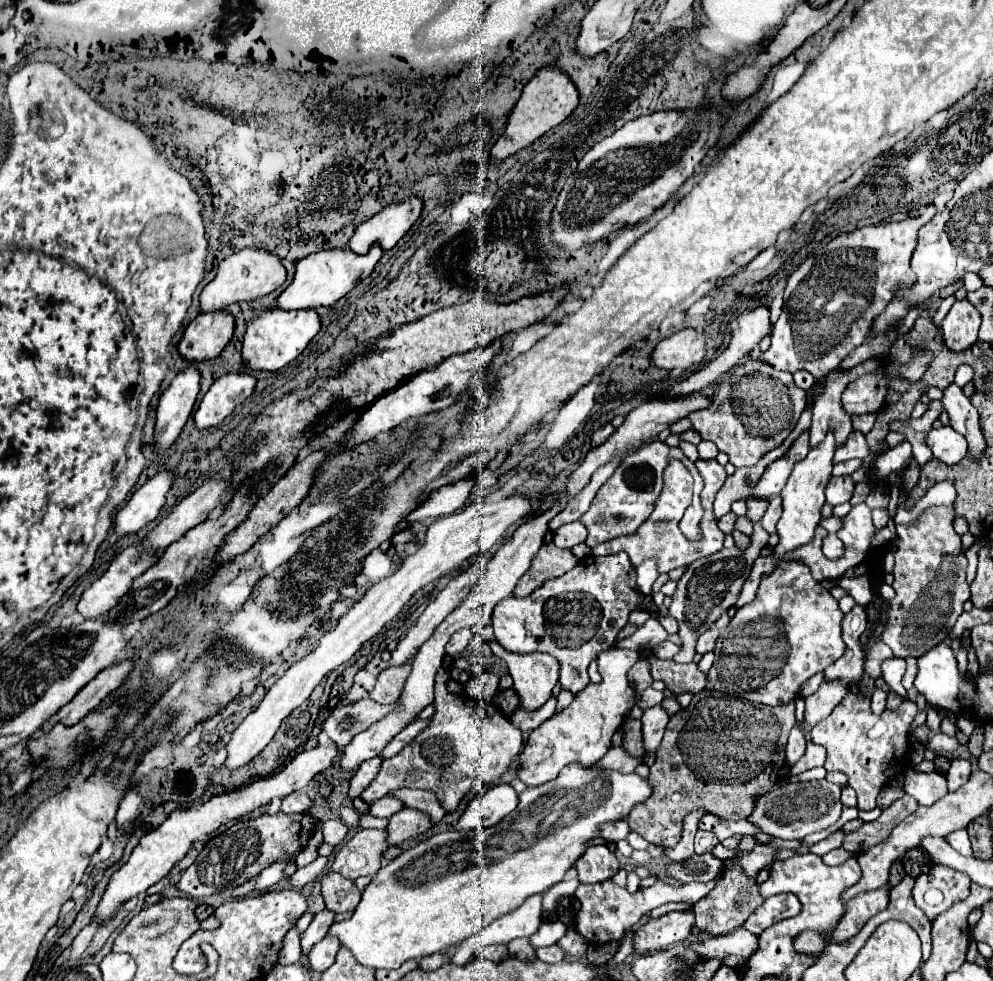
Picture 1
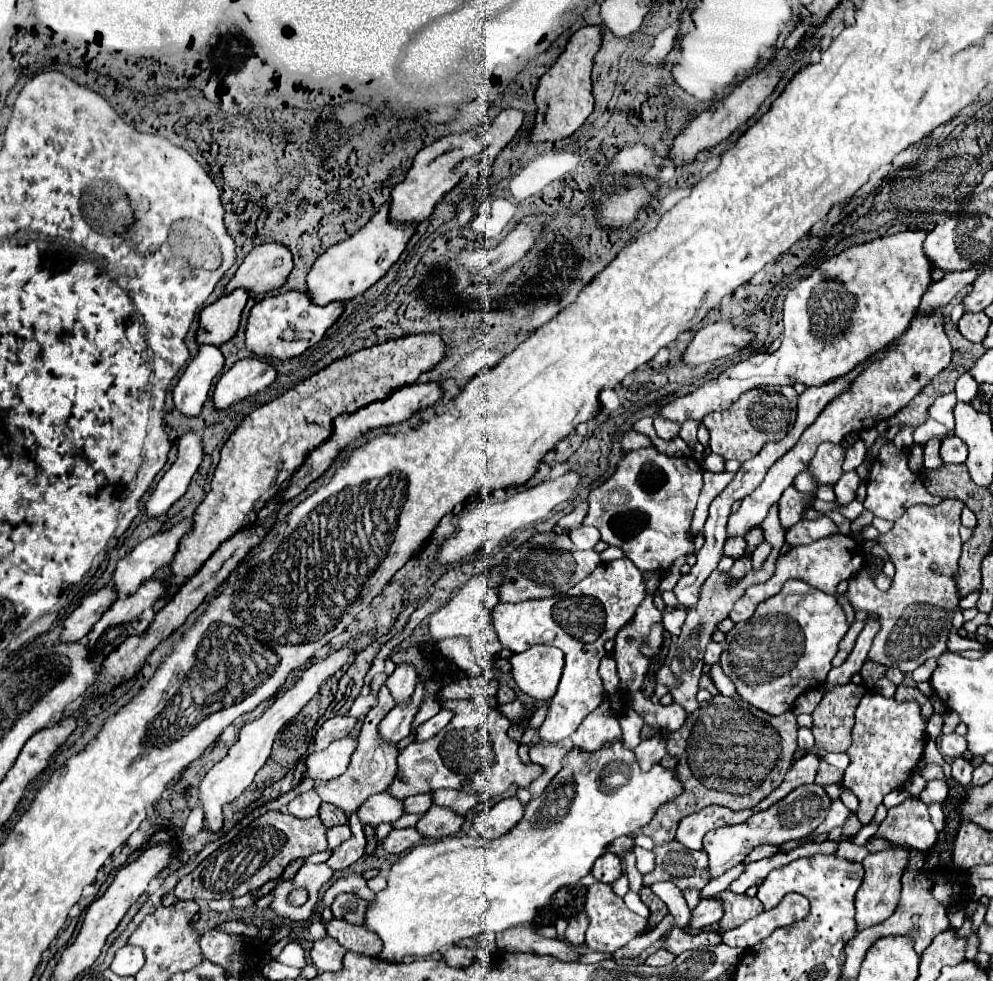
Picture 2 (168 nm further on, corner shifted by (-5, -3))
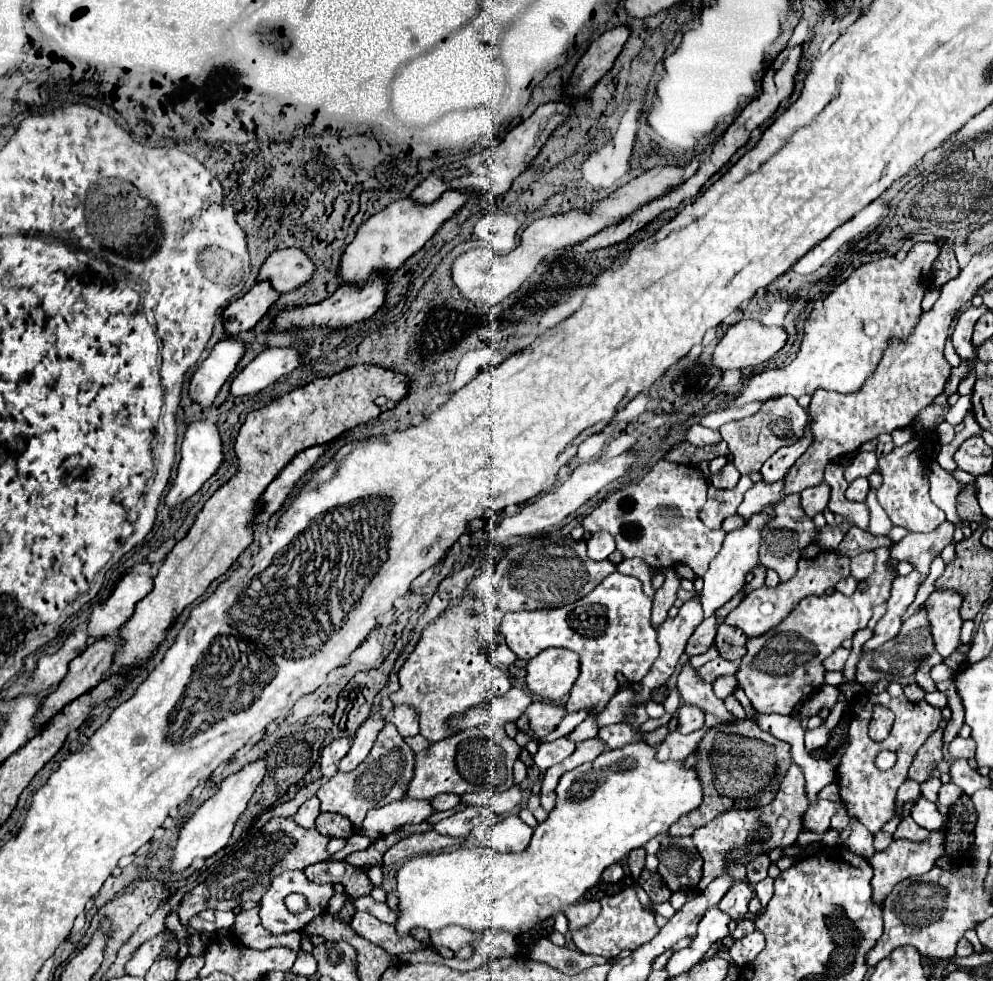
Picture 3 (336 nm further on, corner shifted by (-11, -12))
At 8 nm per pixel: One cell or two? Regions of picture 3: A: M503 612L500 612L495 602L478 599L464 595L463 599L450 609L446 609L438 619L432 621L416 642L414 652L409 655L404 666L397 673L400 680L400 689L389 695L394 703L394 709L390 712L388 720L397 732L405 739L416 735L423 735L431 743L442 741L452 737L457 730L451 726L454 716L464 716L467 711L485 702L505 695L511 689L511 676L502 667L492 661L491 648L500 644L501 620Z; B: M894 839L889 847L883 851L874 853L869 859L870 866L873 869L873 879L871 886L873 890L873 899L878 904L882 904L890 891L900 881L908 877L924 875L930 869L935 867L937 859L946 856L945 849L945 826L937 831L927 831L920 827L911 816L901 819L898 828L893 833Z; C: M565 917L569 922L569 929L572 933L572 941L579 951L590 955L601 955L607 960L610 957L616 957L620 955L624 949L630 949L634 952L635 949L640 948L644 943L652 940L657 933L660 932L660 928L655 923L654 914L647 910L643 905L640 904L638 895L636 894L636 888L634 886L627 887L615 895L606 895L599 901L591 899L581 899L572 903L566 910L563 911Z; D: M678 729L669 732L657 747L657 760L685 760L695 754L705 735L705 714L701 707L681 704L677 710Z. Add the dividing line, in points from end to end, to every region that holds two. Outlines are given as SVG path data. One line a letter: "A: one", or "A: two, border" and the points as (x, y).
A: two, border (394, 706), (396, 704), (406, 704), (416, 714), (419, 733)
B: two, border (930, 832), (922, 840), (912, 840), (904, 837), (894, 838)
C: two, border (599, 901), (600, 909), (595, 918), (582, 928), (571, 930)
D: two, border (704, 728), (686, 733), (676, 730)

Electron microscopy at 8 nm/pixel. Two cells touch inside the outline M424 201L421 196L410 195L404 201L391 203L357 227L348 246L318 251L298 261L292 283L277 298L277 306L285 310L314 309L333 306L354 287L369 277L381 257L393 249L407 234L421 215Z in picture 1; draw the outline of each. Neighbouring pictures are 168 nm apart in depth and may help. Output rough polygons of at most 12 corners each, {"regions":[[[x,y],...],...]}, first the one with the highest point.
{"regions":[[[421,196],[386,205],[357,227],[348,247],[393,249],[419,219]],[[373,243],[298,261],[277,298],[285,310],[333,306],[369,277],[386,251]]]}

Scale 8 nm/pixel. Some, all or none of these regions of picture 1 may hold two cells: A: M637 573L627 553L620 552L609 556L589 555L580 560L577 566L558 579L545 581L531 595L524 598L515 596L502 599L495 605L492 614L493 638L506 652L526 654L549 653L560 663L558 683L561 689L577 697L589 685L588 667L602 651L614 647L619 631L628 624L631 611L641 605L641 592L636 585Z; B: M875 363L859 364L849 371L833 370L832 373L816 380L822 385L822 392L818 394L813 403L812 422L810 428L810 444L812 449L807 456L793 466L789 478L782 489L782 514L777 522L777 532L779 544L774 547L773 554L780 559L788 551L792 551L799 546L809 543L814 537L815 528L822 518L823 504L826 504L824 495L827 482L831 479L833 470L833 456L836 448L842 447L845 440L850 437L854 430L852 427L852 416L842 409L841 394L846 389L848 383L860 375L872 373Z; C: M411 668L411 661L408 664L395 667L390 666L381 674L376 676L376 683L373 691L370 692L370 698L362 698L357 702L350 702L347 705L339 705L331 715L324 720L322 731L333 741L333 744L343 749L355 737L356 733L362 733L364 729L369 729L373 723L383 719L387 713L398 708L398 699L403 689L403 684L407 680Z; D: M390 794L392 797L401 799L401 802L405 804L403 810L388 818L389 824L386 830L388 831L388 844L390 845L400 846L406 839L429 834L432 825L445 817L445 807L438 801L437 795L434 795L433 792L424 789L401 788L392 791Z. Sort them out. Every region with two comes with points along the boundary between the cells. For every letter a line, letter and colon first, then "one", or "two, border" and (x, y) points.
A: one
B: two, border (836, 447), (833, 435), (829, 431), (812, 448)
C: two, border (370, 699), (382, 704), (394, 701), (396, 703)
D: two, border (405, 807), (417, 808), (426, 812), (434, 822)

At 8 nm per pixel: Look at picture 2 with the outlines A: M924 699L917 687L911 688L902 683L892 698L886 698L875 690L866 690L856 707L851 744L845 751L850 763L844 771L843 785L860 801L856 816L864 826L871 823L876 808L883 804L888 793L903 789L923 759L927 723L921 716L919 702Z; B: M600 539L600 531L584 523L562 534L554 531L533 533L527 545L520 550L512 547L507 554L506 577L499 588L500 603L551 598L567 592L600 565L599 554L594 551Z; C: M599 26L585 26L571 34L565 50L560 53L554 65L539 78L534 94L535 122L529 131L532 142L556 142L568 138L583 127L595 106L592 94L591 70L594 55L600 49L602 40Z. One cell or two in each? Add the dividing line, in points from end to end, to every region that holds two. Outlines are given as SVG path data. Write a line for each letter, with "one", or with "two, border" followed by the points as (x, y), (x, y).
A: two, border (892, 697), (900, 702), (908, 700), (916, 700), (918, 702)
B: two, border (566, 532), (569, 540), (576, 547), (580, 549), (593, 549)
C: one

